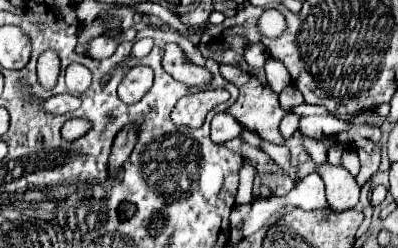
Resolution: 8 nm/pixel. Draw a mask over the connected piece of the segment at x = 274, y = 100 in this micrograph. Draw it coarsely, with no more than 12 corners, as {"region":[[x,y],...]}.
{"region":[[221,65],[239,87],[231,115],[269,143],[283,145],[287,111],[279,95],[239,67]]}

